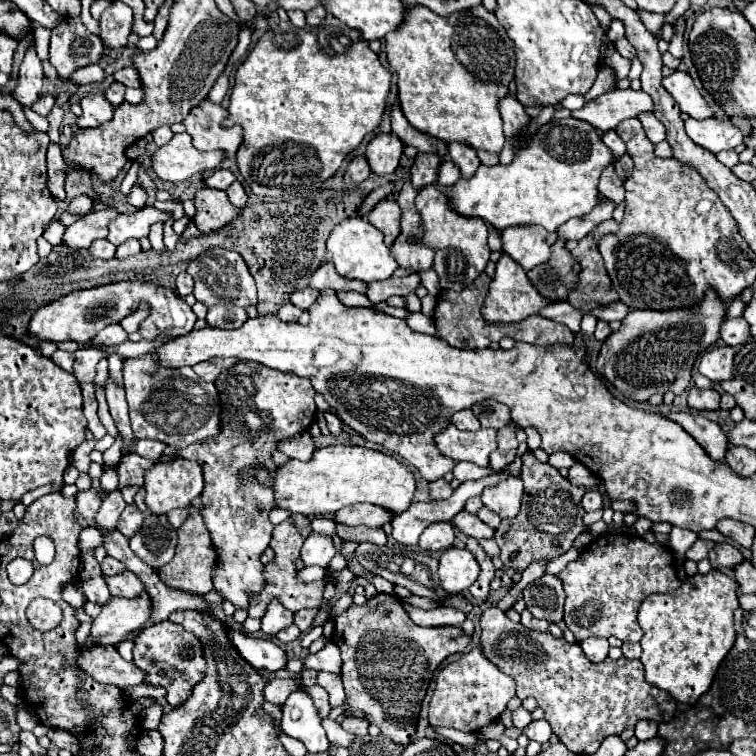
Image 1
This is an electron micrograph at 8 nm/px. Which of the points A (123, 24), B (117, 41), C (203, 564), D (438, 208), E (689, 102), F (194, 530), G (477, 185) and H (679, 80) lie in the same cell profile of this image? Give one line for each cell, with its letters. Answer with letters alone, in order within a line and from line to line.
A B
C F
D
E H
G

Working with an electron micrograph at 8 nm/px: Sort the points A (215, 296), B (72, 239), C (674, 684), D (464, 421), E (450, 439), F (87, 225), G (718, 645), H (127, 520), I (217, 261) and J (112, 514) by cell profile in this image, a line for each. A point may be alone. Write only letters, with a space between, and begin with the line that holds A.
A I
B F
C G
D
E
H
J

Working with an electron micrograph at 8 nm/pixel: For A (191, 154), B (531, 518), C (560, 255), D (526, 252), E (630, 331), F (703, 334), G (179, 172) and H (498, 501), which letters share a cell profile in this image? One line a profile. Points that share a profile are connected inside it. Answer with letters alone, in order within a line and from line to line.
A G
B
C
D
E F
H

